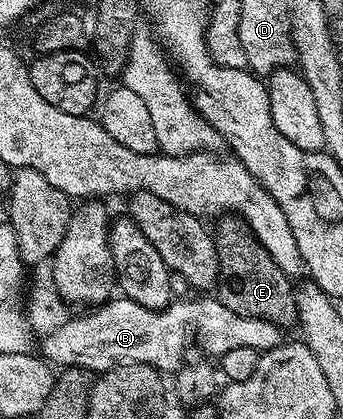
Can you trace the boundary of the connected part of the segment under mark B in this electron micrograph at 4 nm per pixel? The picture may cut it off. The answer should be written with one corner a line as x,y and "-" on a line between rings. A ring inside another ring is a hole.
125,296
111,297
109,302
101,303
97,308
83,313
86,314
83,318
74,319
73,317
56,333
45,335
41,339
41,357
58,368
78,366
81,370
91,372
105,372
114,366
131,366
132,364
152,366
159,372
167,372
166,370
177,372
183,369
182,357
185,356
186,349
193,344
194,338
204,353
211,354
211,356
206,356
214,360
221,359
222,354
229,352
231,348
256,348
259,352
265,352
283,345
283,331
274,323
263,318
240,316
236,312
232,312
232,308
224,308
224,304
219,302
217,297
202,296
199,298
202,298
199,302
174,300
162,310
149,310

